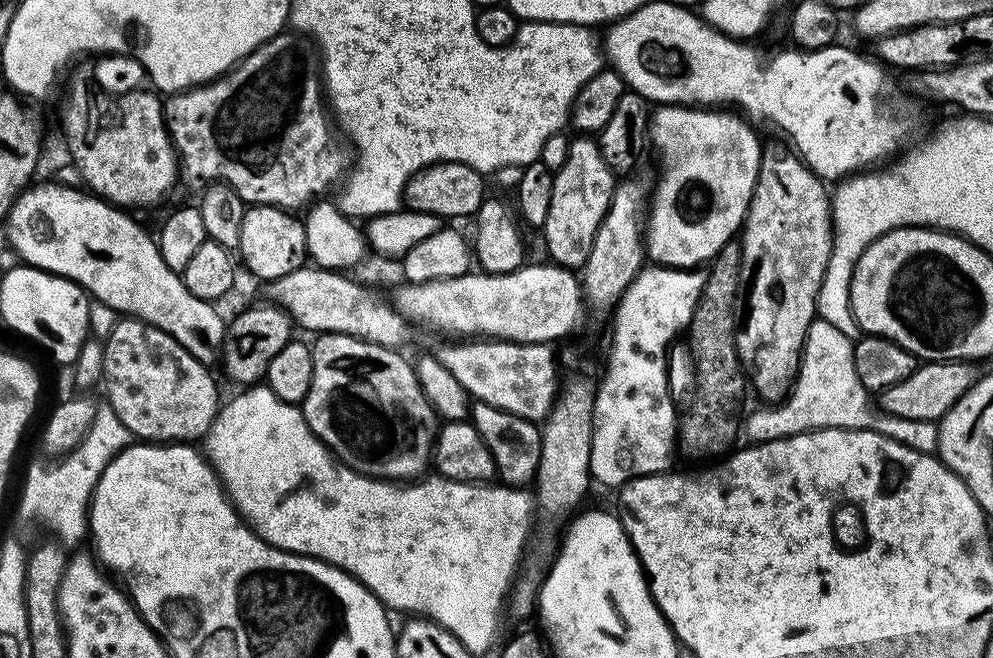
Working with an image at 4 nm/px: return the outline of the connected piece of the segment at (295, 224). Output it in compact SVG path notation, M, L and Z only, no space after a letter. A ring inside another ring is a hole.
M258 204L249 207L247 211L245 216L239 217L238 254L244 259L241 260L243 267L260 282L277 280L301 267L306 256L303 223L299 219L296 221L291 211L269 204Z

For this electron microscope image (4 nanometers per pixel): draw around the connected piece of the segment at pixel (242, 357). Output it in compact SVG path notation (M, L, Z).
M268 302L265 303L265 308L254 308L248 306L235 317L236 321L227 325L224 333L224 342L218 349L219 363L224 363L224 372L233 380L234 383L240 384L236 386L252 386L257 382L265 379L265 372L270 366L271 359L274 358L280 350L282 350L289 341L293 339L292 328L294 329L293 321L290 319L287 312L283 308Z

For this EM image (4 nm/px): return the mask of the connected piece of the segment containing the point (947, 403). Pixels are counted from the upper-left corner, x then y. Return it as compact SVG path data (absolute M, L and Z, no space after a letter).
M941 360L921 363L902 382L884 389L879 393L878 408L889 416L898 419L938 422L955 406L965 394L976 385L977 365L963 360Z

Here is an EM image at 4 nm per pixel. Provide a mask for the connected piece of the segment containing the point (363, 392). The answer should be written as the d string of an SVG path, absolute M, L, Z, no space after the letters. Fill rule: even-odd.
M330 332L317 335L315 340L316 345L310 348L311 372L302 396L302 411L308 429L339 463L359 476L393 482L415 481L423 473L420 471L429 467L433 455L434 411L416 381L413 365L407 364L399 351L369 344L357 336Z

